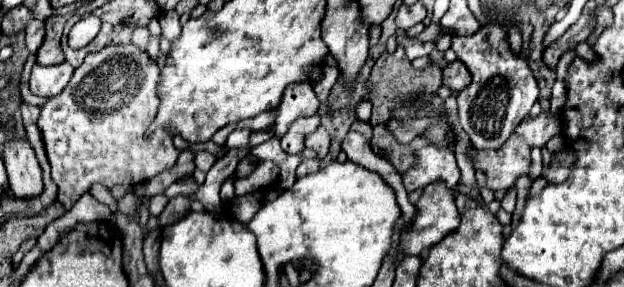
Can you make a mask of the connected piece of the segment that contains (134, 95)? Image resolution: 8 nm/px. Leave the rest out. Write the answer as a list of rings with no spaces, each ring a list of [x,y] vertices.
[[[132,42],[108,44],[100,52],[88,54],[84,58],[82,66],[74,70],[72,80],[62,90],[62,94],[58,94],[56,98],[48,98],[48,102],[42,104],[38,128],[52,168],[52,180],[58,186],[58,200],[66,210],[70,210],[82,194],[90,192],[92,184],[102,184],[108,190],[118,184],[136,186],[176,164],[180,152],[174,148],[172,136],[168,134],[152,134],[148,138],[144,136],[158,108],[156,76],[158,64],[148,56],[146,50],[140,50]]]

